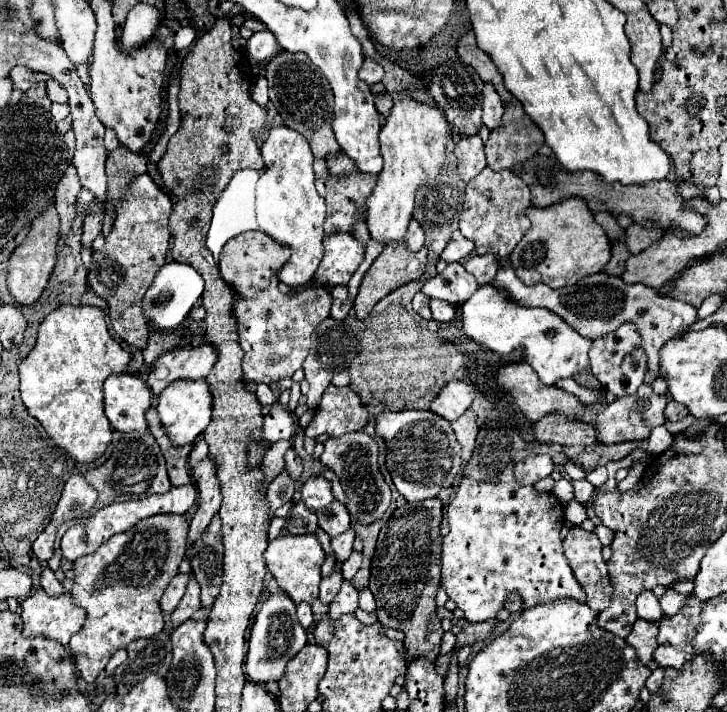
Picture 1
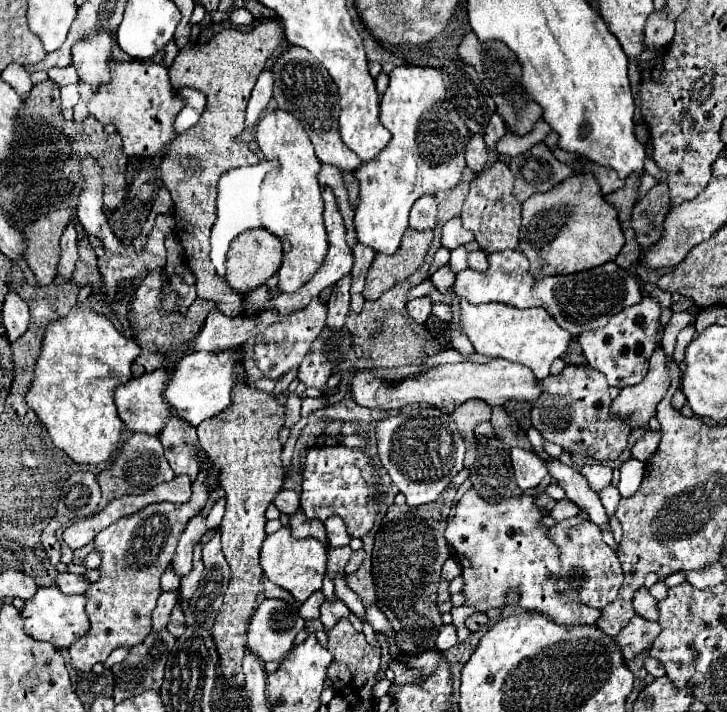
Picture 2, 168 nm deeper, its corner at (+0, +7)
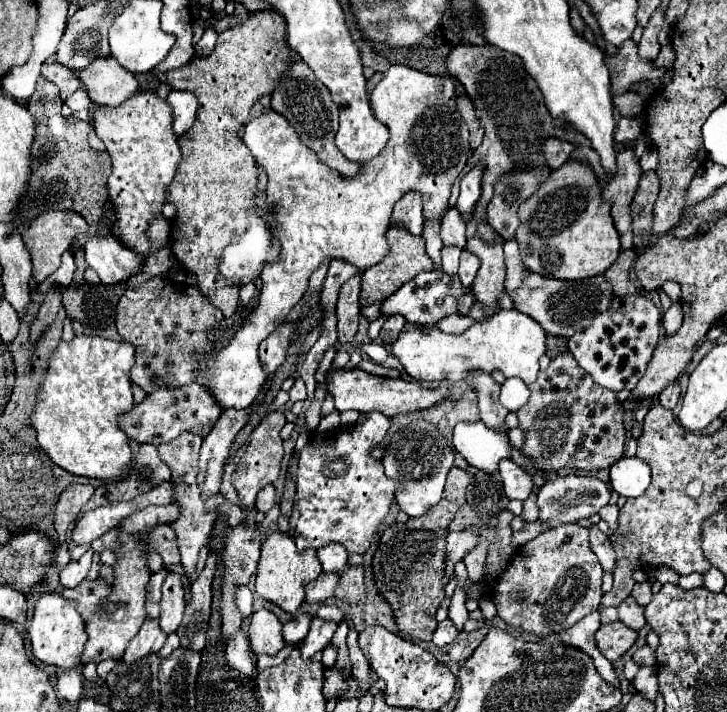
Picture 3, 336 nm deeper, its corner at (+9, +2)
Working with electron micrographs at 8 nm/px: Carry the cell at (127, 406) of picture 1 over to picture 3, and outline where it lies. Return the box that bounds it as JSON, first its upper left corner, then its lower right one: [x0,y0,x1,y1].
[119,383,221,445]

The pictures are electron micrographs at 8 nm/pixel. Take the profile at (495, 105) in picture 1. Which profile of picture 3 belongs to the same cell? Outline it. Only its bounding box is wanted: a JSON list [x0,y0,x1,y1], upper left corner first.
[457,161,483,213]

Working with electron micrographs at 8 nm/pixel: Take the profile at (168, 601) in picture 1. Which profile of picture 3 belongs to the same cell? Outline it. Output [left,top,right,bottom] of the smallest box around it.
[123,619,167,663]

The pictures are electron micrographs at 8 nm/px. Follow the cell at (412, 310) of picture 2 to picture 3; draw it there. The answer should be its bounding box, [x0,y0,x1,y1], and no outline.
[379,315,407,343]

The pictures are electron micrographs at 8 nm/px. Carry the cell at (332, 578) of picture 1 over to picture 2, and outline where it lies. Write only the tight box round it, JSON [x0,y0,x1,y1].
[300,590,324,622]

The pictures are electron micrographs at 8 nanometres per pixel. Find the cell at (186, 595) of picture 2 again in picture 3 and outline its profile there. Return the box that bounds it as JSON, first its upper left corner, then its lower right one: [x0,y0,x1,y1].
[159,431,221,579]

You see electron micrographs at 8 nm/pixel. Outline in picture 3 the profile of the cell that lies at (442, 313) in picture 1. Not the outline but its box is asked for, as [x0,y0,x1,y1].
[437,315,473,333]

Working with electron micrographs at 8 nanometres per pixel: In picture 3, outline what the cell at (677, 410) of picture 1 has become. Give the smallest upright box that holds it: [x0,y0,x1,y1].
[659,383,681,411]

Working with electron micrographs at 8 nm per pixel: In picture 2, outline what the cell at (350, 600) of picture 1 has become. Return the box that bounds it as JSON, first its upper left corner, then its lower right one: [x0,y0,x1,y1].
[320,600,350,630]

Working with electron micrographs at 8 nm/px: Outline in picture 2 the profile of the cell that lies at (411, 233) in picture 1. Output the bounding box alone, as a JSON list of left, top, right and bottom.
[410,196,436,230]

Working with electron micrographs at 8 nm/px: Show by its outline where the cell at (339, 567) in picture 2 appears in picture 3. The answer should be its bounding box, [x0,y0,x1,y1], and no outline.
[305,573,339,603]

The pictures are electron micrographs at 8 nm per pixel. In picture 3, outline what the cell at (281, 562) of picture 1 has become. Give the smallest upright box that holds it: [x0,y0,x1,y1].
[255,533,321,613]

